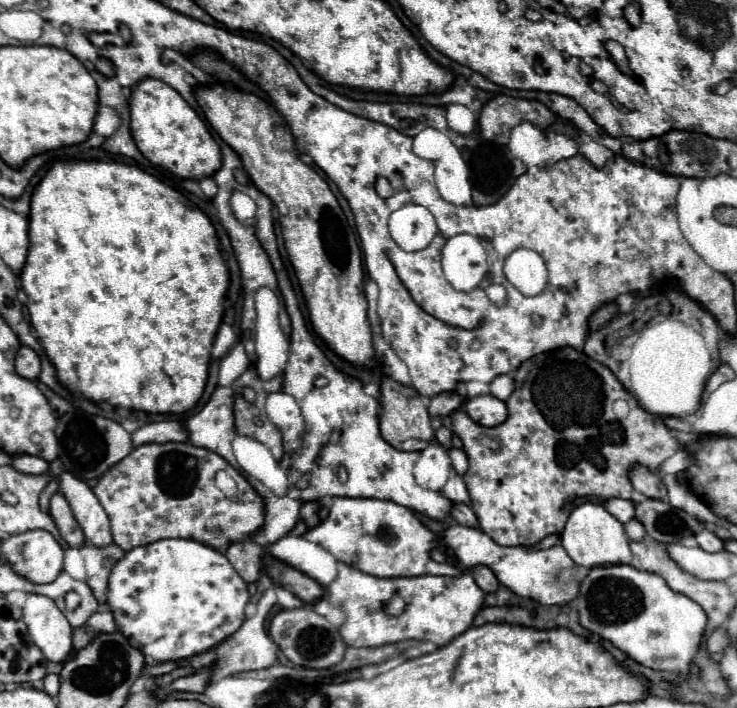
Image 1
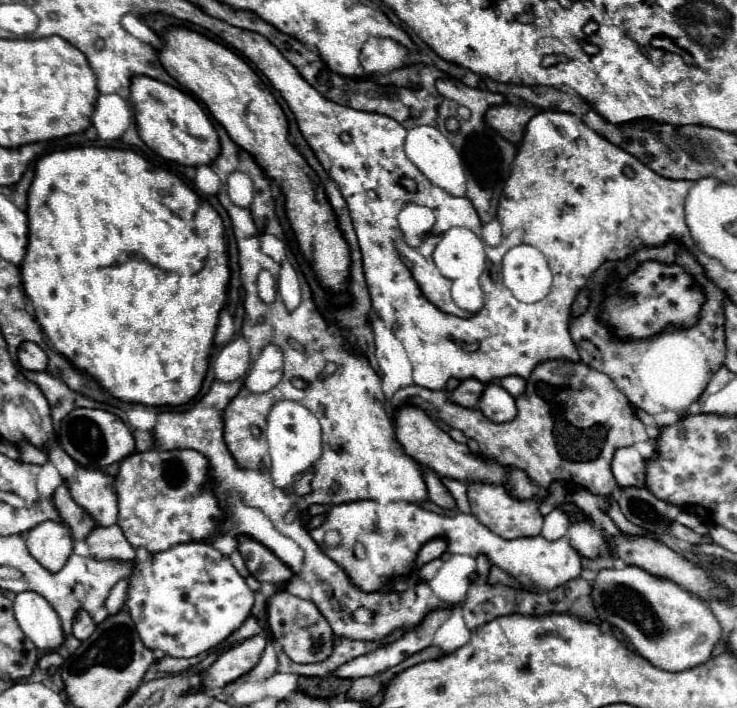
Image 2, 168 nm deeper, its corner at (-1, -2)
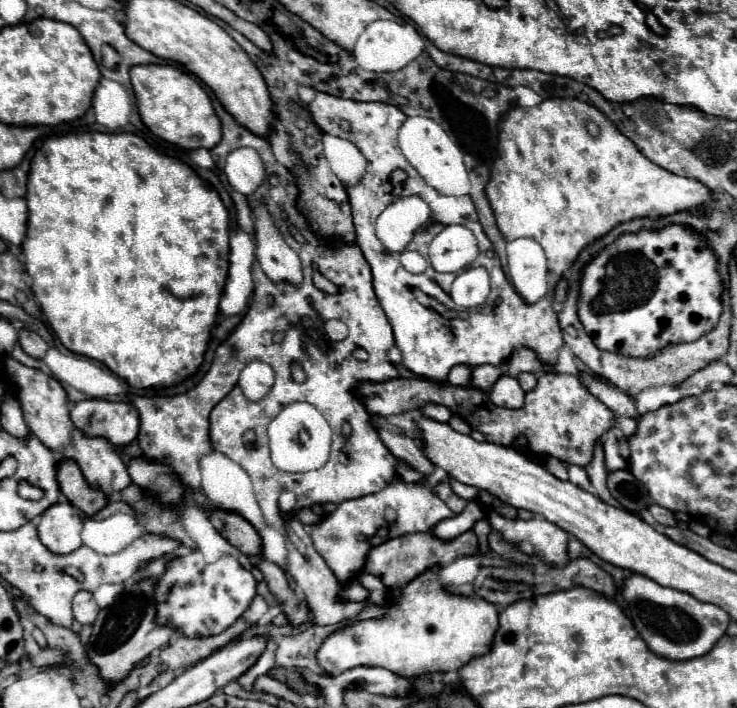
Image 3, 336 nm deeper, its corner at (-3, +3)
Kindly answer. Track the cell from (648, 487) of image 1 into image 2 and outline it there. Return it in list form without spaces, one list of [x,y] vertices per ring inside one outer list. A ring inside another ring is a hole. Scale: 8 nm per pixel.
[[[621,447],[615,451],[611,471],[621,487],[643,487],[645,485],[645,459],[635,447]]]

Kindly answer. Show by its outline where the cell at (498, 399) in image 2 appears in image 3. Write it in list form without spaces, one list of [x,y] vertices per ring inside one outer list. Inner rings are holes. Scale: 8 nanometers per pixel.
[[[501,376],[489,390],[489,400],[501,408],[521,408],[525,392],[511,376]]]

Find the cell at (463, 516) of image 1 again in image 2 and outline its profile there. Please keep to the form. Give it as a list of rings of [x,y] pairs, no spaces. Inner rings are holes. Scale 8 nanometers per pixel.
[[[423,471],[423,479],[425,479],[425,485],[427,485],[429,499],[431,499],[433,503],[437,503],[437,505],[443,507],[443,509],[455,509],[455,499],[453,499],[451,493],[445,489],[445,485],[441,483],[439,477],[435,477],[433,473]]]

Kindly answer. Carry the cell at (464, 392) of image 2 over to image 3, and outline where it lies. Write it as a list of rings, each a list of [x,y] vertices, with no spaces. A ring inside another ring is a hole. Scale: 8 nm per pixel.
[[[485,364],[485,366],[475,366],[475,368],[473,368],[473,374],[471,374],[469,386],[487,392],[487,390],[493,386],[493,382],[497,382],[497,378],[499,378],[501,374],[503,374],[503,368],[501,368],[501,366],[489,366],[489,364]]]

